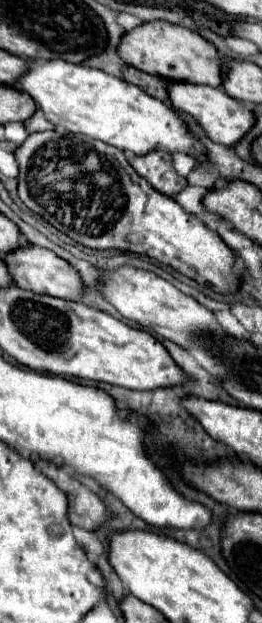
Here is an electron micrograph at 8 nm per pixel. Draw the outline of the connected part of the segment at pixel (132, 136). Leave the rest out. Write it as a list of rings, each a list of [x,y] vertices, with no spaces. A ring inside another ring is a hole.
[[[31,60],[27,74],[17,80],[17,88],[31,94],[45,118],[55,124],[56,131],[61,134],[83,134],[133,154],[161,148],[171,154],[181,152],[199,158],[203,152],[203,146],[191,138],[189,130],[171,108],[157,98],[143,94],[137,86],[131,86],[121,78],[111,78],[103,70],[65,60]]]

